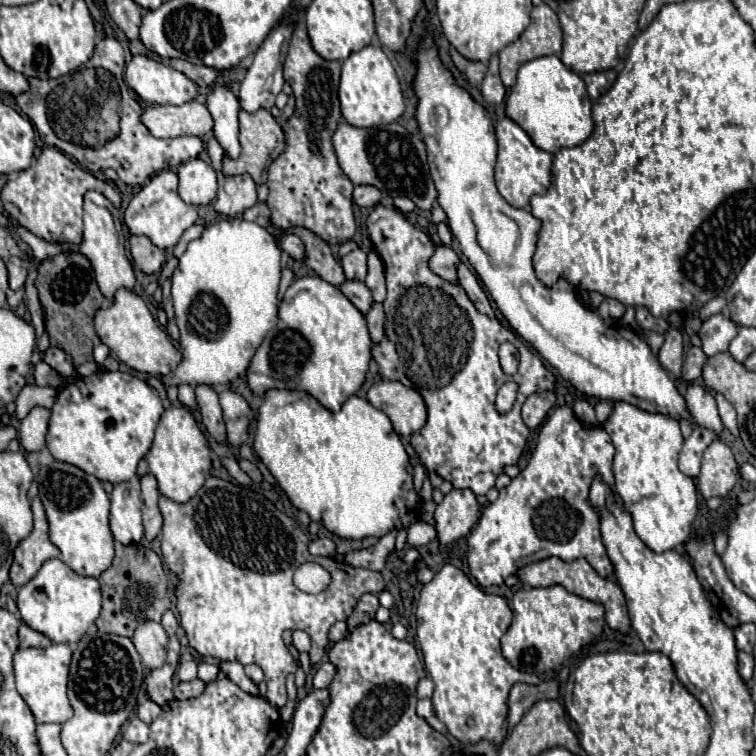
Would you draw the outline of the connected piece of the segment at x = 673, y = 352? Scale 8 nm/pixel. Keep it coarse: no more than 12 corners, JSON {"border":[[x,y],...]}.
{"border":[[666,332],[658,352],[660,364],[674,376],[682,368],[682,334]]}

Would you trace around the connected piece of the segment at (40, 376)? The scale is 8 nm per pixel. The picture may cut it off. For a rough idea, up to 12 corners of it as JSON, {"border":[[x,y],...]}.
{"border":[[46,364],[34,366],[38,386],[62,386],[64,382]]}

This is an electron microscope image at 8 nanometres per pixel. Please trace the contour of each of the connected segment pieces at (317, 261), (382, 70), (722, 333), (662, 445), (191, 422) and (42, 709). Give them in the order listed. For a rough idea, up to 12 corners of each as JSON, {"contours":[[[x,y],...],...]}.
{"contours":[[[292,228],[306,246],[306,264],[326,282],[346,282],[330,246],[306,228]],[[380,46],[342,62],[338,98],[356,128],[404,112],[396,70]],[[724,314],[698,330],[706,356],[726,352],[738,326]],[[616,402],[616,494],[652,552],[698,514],[674,418]],[[186,406],[162,414],[146,462],[184,504],[210,474],[210,446]],[[68,644],[14,654],[18,694],[38,724],[72,718]]]}

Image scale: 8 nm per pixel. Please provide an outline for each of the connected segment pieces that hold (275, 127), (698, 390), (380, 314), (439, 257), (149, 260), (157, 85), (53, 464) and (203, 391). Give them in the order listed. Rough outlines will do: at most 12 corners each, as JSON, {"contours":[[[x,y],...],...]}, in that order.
{"contours":[[[240,110],[236,160],[222,174],[246,172],[266,184],[268,166],[286,148],[284,132],[268,110]],[[702,386],[686,388],[686,406],[696,426],[722,432],[714,396]],[[374,304],[366,314],[374,344],[384,340],[384,310]],[[436,246],[432,272],[458,284],[460,258],[452,248]],[[130,236],[132,260],[144,274],[160,272],[164,250]],[[134,56],[126,82],[148,104],[184,104],[196,84],[148,56]],[[46,458],[36,482],[50,540],[78,576],[114,558],[100,480]],[[196,386],[196,400],[208,436],[226,444],[226,426],[218,394]]]}

